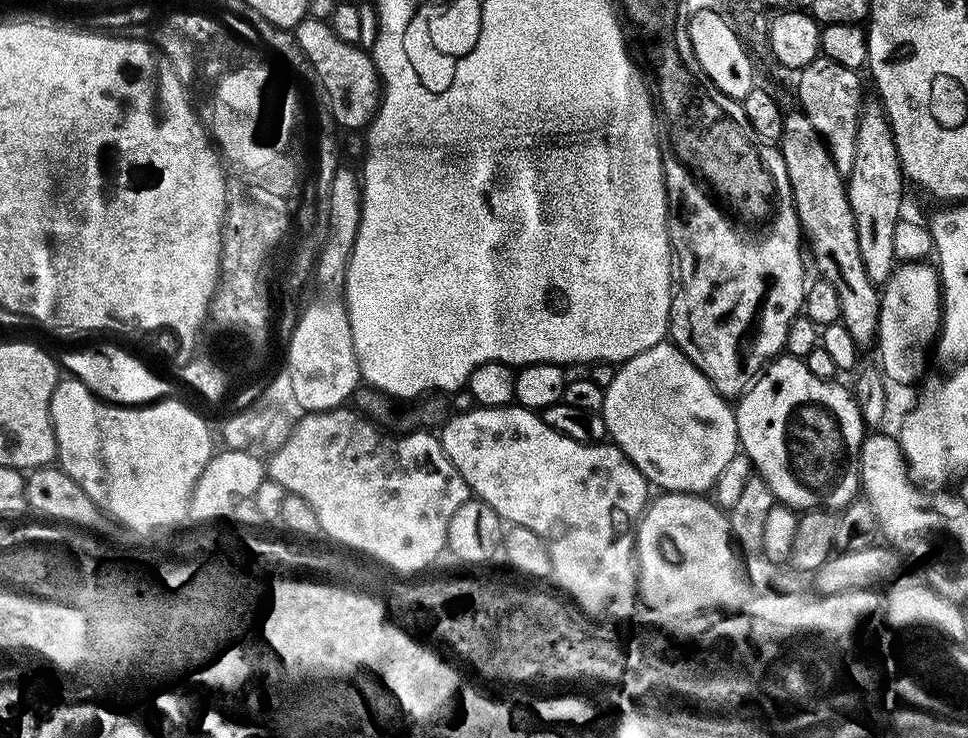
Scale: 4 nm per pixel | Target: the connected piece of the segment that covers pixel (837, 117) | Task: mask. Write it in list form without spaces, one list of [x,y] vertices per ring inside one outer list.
[[[817,58],[805,68],[799,69],[796,80],[796,96],[800,99],[799,111],[810,118],[814,130],[828,146],[834,166],[842,174],[850,172],[854,166],[855,138],[859,128],[862,105],[865,103],[864,92],[860,89],[861,73],[855,68],[838,66],[838,62],[830,62]]]

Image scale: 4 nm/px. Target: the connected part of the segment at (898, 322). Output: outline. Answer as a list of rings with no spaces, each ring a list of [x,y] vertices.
[[[928,262],[901,263],[896,266],[880,292],[878,329],[878,345],[880,344],[878,364],[883,375],[892,384],[893,382],[912,384],[925,375],[924,363],[927,360],[929,363],[930,353],[940,334],[941,319],[942,297],[939,271]]]

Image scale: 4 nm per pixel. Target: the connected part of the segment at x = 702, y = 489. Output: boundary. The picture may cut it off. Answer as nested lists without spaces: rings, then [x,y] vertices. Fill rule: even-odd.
[[[661,342],[650,346],[650,350],[642,350],[642,354],[634,354],[634,358],[625,360],[613,372],[616,373],[613,374],[612,381],[604,388],[604,410],[602,413],[611,443],[618,445],[626,454],[626,458],[630,458],[630,462],[634,462],[634,466],[647,478],[649,485],[656,487],[657,484],[664,492],[704,494],[715,489],[718,474],[722,474],[722,470],[730,462],[730,458],[734,458],[738,454],[736,414],[733,405],[725,397],[720,396],[718,390],[714,390],[714,386],[708,381],[706,374],[702,374],[702,370],[698,370],[698,366],[694,366],[694,362],[690,362],[690,358],[686,358],[686,354],[682,354],[682,350],[671,342]]]

